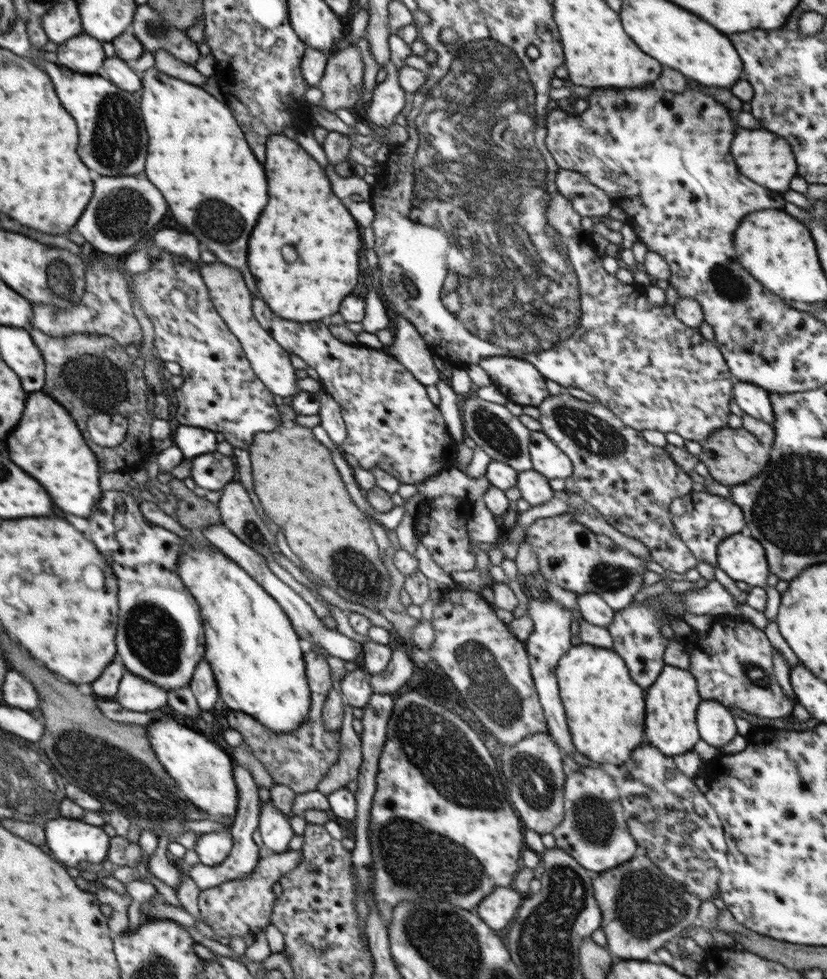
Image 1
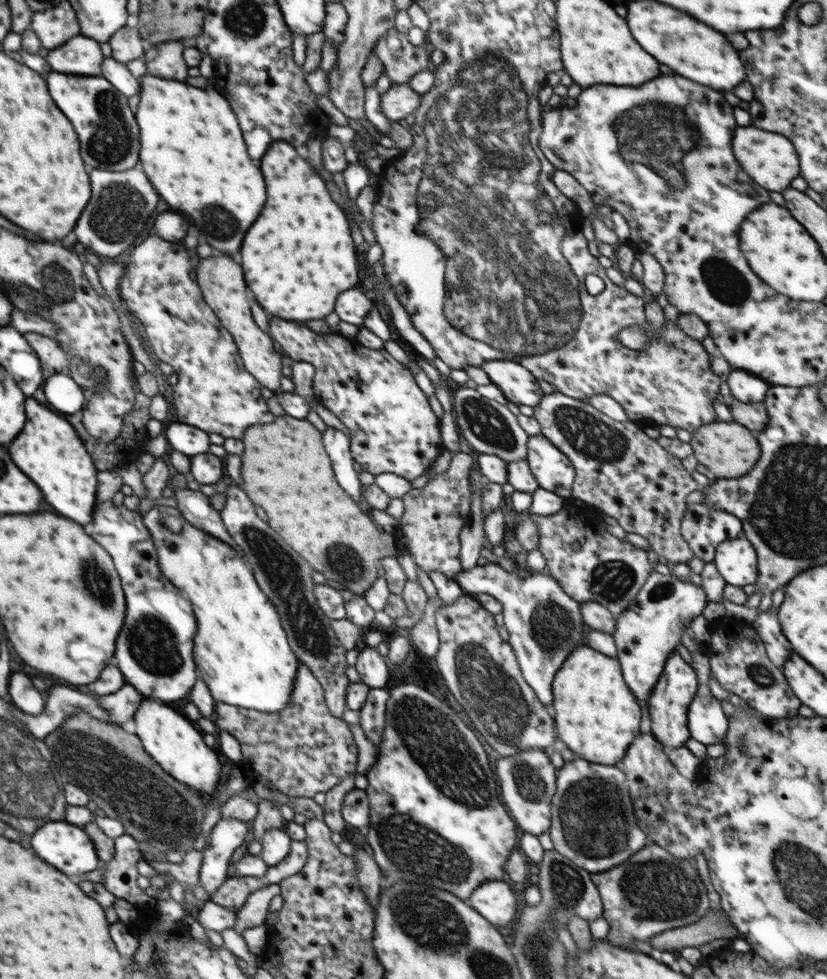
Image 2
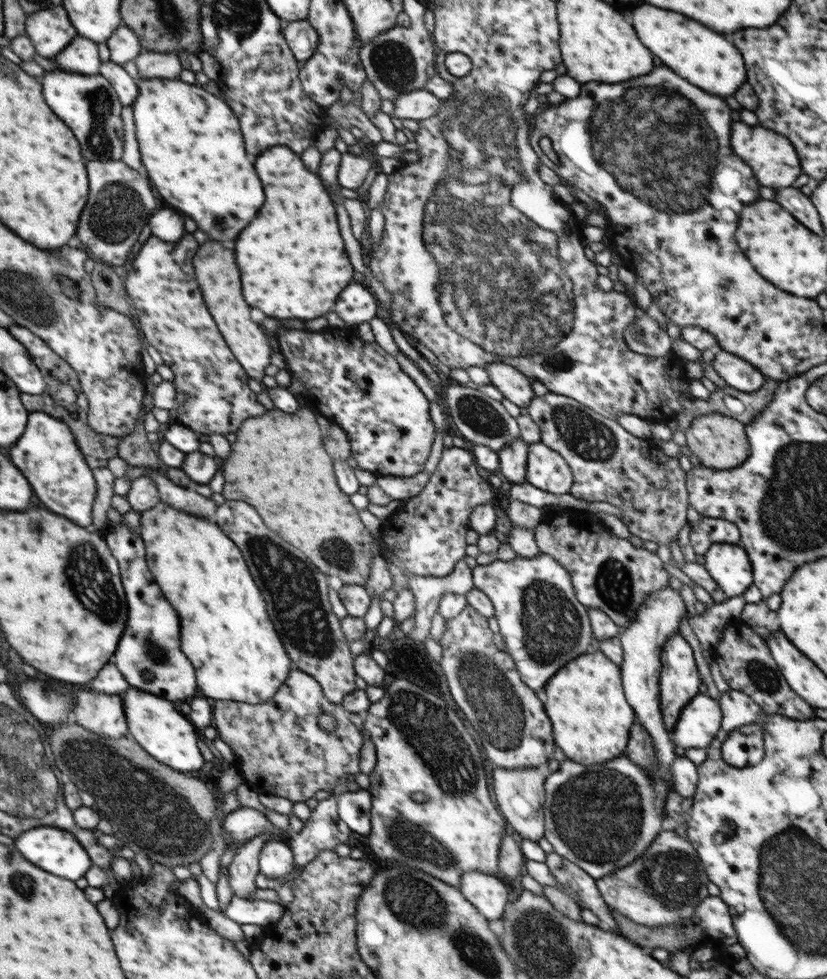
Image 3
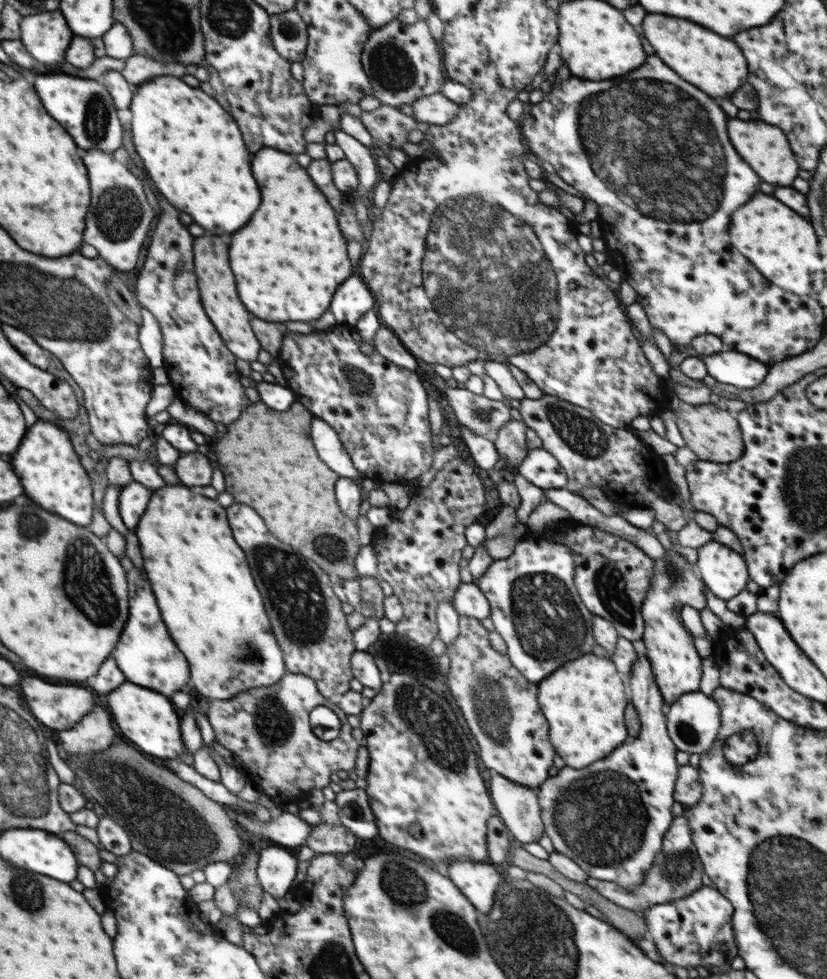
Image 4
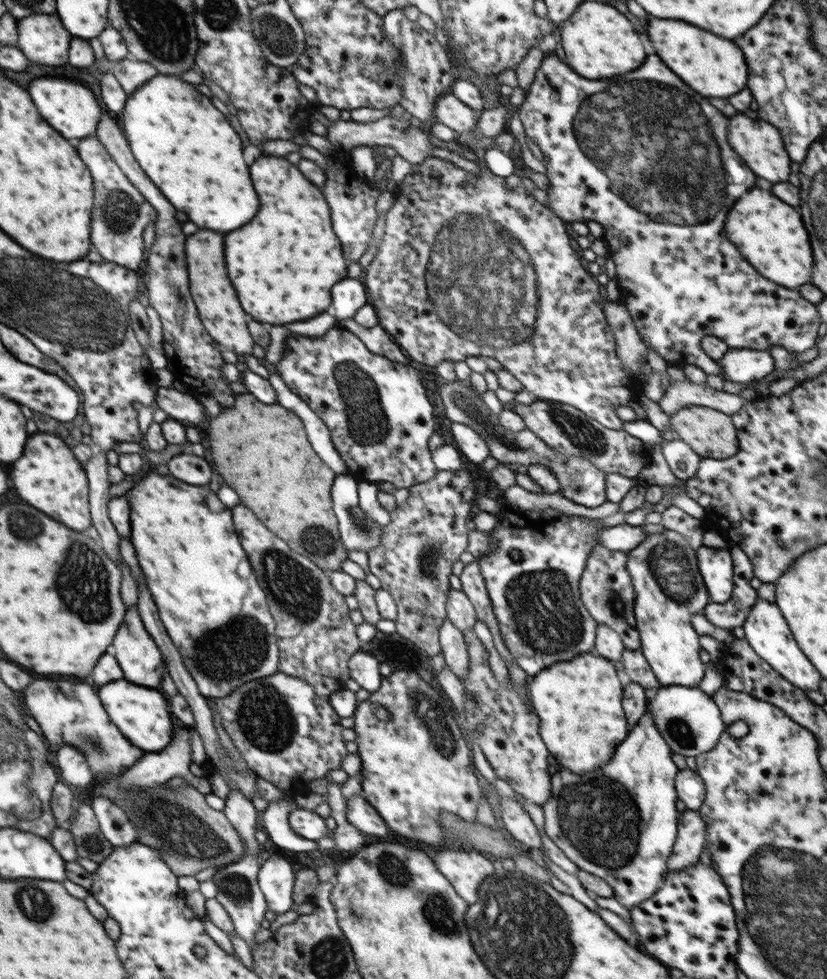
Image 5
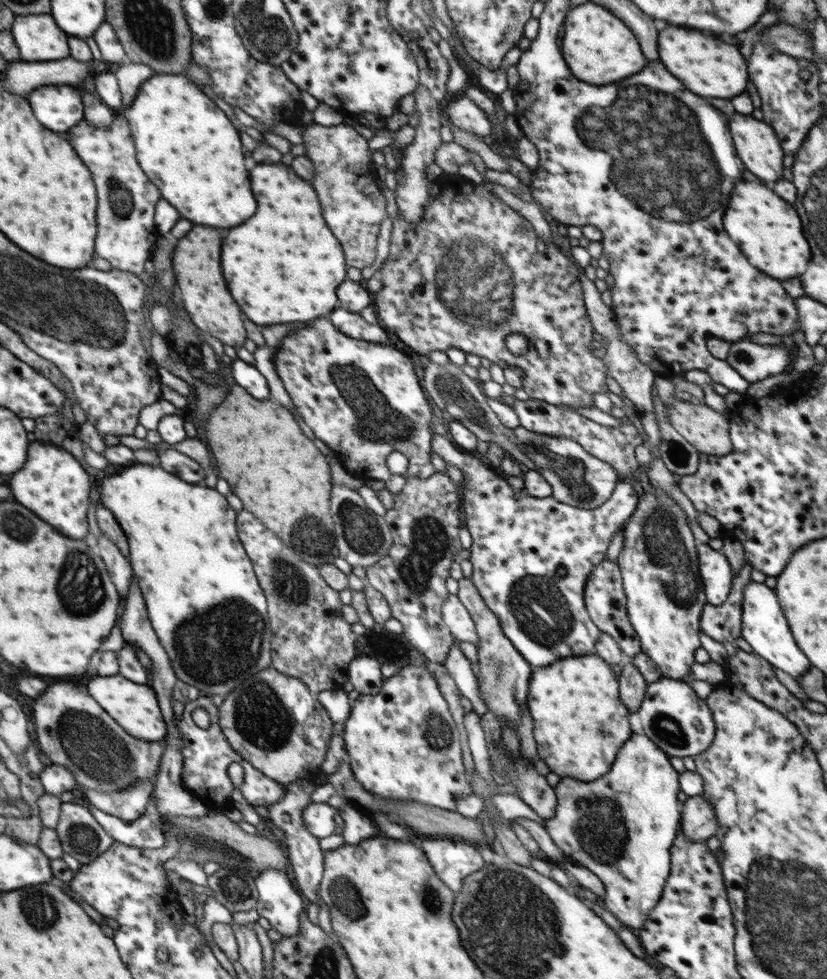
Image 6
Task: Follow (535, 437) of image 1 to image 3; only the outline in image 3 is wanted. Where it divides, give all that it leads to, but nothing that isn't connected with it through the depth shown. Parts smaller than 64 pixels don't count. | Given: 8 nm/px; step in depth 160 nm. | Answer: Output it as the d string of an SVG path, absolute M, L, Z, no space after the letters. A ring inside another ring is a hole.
M542 441L528 445L525 482L551 494L571 493L573 475L564 457Z

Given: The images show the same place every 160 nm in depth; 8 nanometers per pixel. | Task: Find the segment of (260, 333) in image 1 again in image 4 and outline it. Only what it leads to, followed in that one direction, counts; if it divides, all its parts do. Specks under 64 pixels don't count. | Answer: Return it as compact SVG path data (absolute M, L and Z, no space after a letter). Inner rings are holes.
M208 236L208 238L196 238L194 240L194 275L197 277L197 285L201 301L210 317L212 324L217 328L224 339L230 352L246 362L258 360L261 344L250 326L250 312L242 306L236 292L236 280L230 270L230 258L228 258L228 246L222 242L220 236Z

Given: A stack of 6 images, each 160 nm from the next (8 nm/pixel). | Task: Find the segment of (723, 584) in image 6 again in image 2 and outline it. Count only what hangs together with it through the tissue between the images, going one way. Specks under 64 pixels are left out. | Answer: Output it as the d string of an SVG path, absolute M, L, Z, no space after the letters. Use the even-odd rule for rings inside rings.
M744 536L718 544L713 563L727 584L737 587L757 584L757 552Z

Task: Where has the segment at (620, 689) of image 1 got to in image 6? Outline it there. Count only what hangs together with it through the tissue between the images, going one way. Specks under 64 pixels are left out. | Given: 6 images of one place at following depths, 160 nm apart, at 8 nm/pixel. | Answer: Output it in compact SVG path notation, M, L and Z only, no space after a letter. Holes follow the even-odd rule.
M598 655L564 658L546 668L538 668L530 680L527 705L534 719L537 754L560 777L569 776L586 782L598 780L611 770L620 746L632 736L628 726L628 710L618 696L618 680L610 666Z

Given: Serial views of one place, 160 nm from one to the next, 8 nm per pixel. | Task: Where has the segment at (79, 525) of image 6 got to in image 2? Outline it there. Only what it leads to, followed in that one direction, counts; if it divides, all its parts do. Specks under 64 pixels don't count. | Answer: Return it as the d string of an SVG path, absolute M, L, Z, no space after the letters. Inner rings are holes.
M34 398L26 400L26 426L8 446L10 456L18 460L18 468L28 476L34 476L38 484L42 484L42 492L46 492L46 502L60 514L70 520L78 520L78 524L93 522L92 514L96 504L96 468L92 457L75 428L70 426L62 416L36 402Z

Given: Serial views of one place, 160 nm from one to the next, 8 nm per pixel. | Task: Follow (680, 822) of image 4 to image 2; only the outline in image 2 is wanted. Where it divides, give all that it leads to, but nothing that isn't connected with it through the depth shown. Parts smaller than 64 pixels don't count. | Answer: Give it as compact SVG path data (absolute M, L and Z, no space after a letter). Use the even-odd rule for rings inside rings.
M644 846L628 860L608 872L591 875L603 904L603 915L610 929L608 941L624 949L635 949L634 942L649 942L665 930L680 928L700 920L710 908L708 889L700 879L694 858L680 860L665 848Z

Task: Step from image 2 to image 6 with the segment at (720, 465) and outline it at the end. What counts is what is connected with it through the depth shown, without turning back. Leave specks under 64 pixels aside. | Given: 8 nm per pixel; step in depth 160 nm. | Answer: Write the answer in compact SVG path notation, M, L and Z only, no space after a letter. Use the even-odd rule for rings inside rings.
M663 376L655 377L654 393L661 398L668 408L669 423L690 443L699 453L714 456L726 456L734 450L730 436L728 417L710 408L704 402L681 400L675 394L676 386L671 379Z

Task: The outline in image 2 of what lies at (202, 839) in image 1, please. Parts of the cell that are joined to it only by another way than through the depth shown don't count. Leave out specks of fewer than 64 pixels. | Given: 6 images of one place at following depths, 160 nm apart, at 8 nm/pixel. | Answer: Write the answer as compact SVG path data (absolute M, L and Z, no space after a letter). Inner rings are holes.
M222 818L210 832L210 845L204 847L199 882L207 890L209 898L227 879L228 862L234 850L242 846L250 821Z

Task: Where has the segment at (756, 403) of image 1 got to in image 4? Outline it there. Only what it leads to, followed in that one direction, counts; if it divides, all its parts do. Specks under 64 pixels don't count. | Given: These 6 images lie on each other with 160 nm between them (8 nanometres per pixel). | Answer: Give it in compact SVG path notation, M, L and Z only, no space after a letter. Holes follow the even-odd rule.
M731 348L710 356L702 355L702 358L706 363L707 373L712 378L741 389L757 387L770 369L751 356Z

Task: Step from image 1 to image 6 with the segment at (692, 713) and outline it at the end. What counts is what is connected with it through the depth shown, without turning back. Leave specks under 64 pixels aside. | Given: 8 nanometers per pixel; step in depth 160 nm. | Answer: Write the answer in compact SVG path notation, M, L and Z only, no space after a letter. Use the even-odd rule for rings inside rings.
M650 483L650 487L653 492L644 491L642 497L638 496L636 510L623 527L624 543L617 558L617 565L623 578L629 621L640 639L641 651L652 659L663 677L685 681L695 663L694 652L701 647L699 622L707 604L699 571L698 542L682 508L653 484Z

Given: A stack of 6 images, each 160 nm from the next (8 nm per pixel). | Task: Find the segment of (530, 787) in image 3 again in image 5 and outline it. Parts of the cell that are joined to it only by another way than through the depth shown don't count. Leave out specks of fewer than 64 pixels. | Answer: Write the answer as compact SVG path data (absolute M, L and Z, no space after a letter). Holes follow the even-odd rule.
M501 777L493 782L500 795L500 808L502 820L510 834L525 845L525 849L541 848L541 834L524 806L520 803L521 794L517 793L508 782Z

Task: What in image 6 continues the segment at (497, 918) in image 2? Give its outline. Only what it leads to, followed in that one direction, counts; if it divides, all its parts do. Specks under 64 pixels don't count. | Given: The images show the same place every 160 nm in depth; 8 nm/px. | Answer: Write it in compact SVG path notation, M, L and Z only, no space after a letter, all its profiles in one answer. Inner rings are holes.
M456 838L456 842L452 842L452 840L424 840L422 844L417 843L422 846L429 863L436 871L436 874L440 876L440 880L454 892L460 892L462 880L474 874L474 872L478 872L485 865L484 859L480 855L479 846L459 838Z

